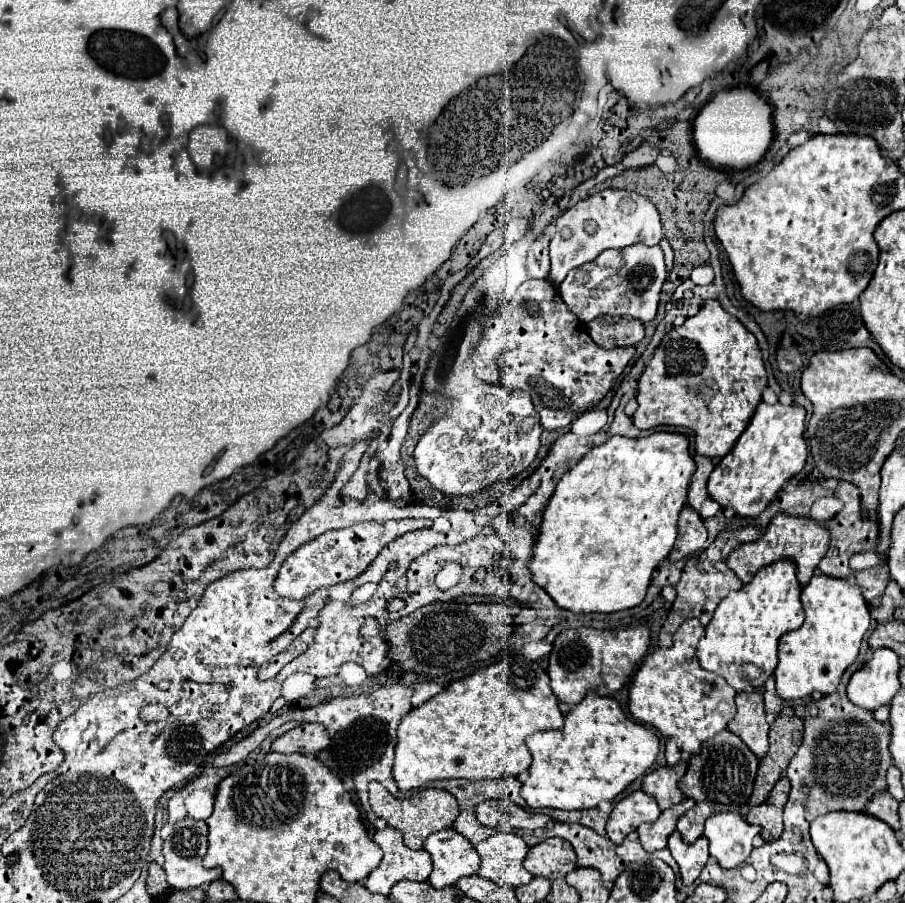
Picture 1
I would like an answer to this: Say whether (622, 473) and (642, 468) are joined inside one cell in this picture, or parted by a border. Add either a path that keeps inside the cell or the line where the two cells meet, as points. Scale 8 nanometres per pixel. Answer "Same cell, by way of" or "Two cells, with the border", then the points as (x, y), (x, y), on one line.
Same cell, by way of (632, 474)

